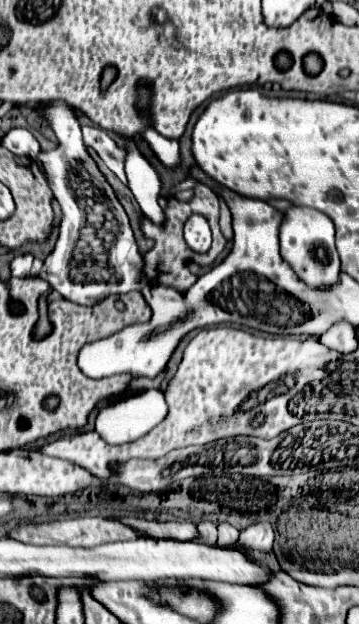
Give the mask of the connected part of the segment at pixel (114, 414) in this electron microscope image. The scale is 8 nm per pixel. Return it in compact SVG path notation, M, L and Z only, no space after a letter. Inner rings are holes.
M156 388L144 390L144 392L138 392L128 398L120 398L118 402L106 404L104 408L100 408L98 418L96 418L96 430L108 444L134 442L140 436L148 434L156 424L160 424L162 418L166 416L166 412L168 412L168 406L164 402L164 394Z

